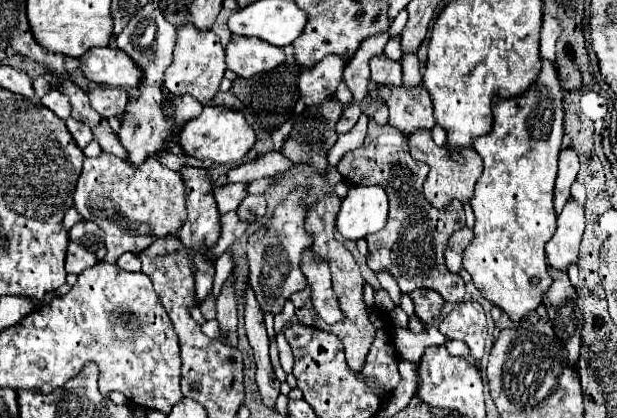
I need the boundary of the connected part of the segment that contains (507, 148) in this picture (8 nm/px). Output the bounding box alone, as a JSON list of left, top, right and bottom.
[463,57,563,321]

